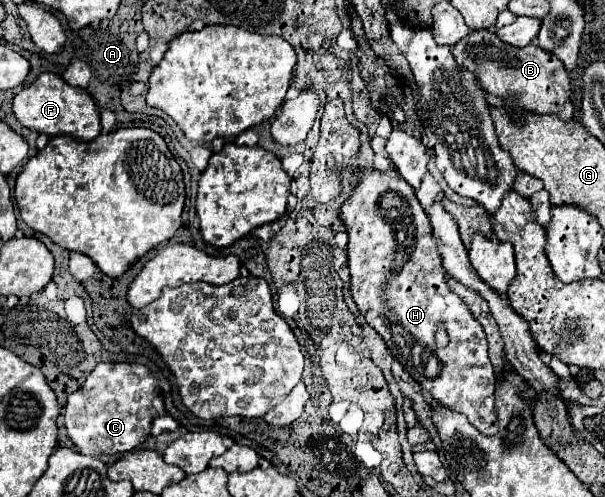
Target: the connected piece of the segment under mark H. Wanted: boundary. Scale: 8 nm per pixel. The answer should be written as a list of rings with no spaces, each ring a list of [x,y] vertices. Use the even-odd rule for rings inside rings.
[[[363,171],[359,185],[341,207],[341,219],[349,235],[347,265],[351,273],[351,295],[361,315],[385,339],[389,351],[405,367],[405,371],[425,391],[429,391],[435,401],[463,413],[469,423],[483,435],[495,435],[499,429],[495,413],[497,377],[487,355],[487,335],[481,323],[471,313],[469,305],[447,285],[447,273],[433,237],[431,221],[423,211],[421,203],[417,201],[415,191],[397,173]],[[441,323],[449,333],[449,345],[445,349],[439,349],[433,337],[437,325]]]

